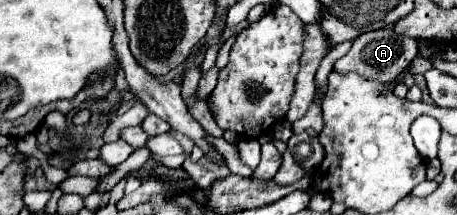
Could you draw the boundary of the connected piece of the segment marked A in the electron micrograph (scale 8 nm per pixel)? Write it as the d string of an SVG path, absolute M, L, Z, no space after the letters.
M389 28L383 30L373 30L373 32L365 32L361 36L357 36L353 40L353 46L349 50L347 56L339 58L335 62L335 68L339 74L361 74L363 78L373 78L379 82L391 82L393 78L397 78L417 56L417 40L409 38L409 36L399 36Z

